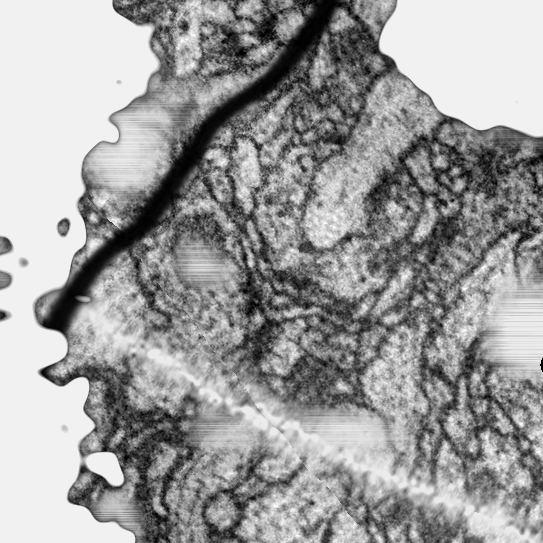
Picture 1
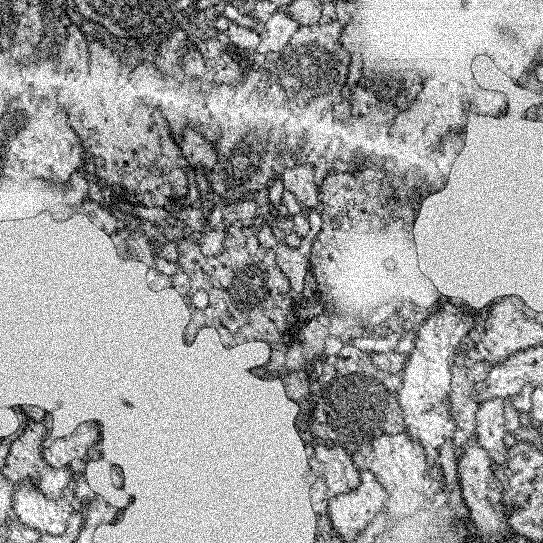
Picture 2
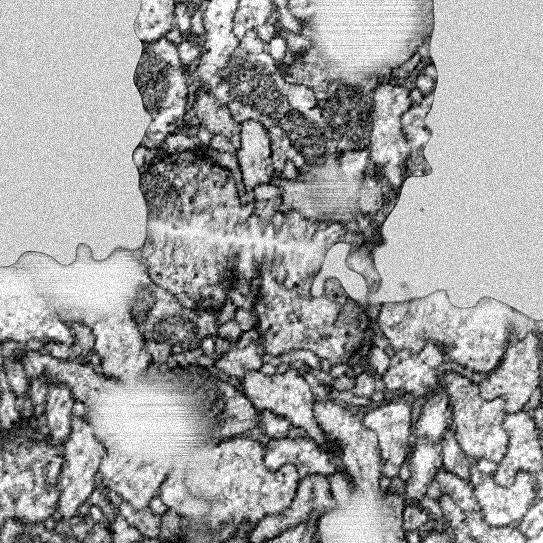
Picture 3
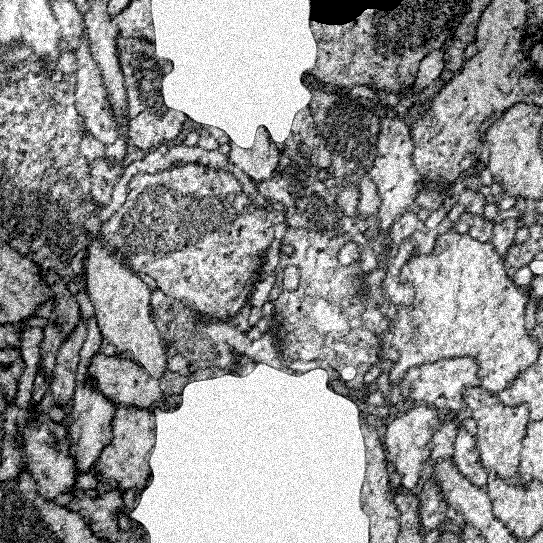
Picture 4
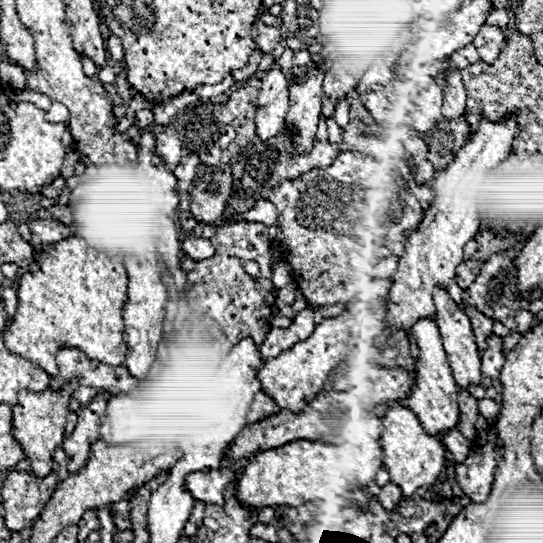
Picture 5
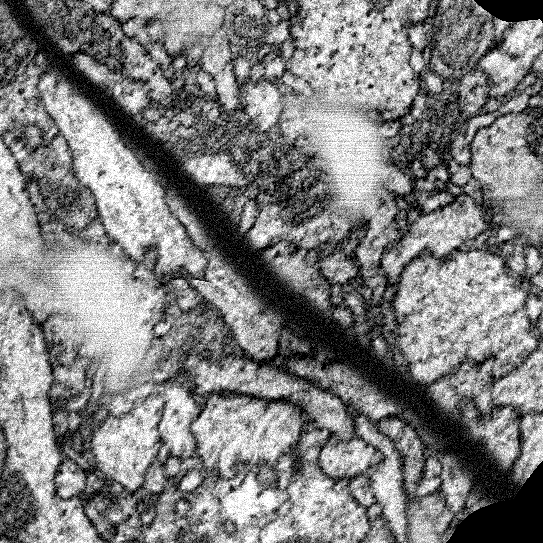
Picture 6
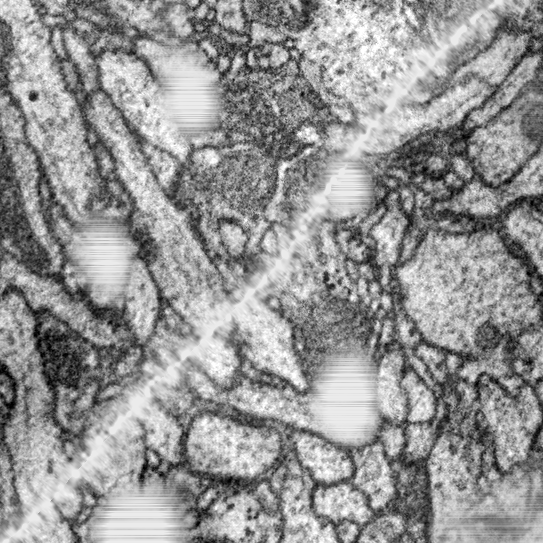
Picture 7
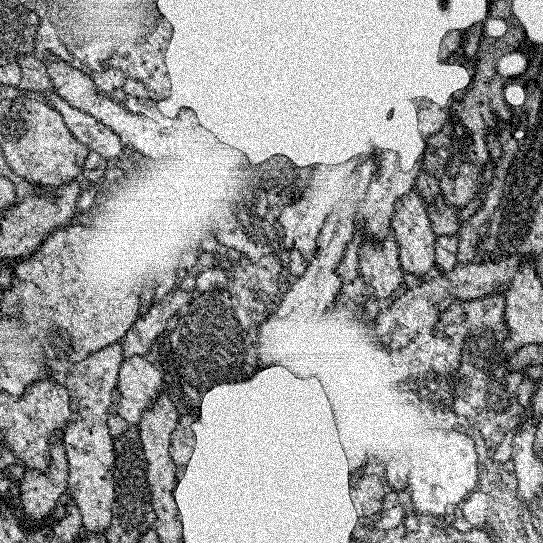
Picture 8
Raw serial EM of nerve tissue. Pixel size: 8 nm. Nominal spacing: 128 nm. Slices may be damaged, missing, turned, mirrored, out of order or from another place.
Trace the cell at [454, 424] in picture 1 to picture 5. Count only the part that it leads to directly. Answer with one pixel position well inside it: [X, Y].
[460, 346]

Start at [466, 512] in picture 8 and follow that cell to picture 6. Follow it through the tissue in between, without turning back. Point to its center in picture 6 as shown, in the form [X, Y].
[69, 482]

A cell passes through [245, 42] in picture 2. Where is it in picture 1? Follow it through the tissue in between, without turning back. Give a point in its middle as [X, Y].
[189, 14]

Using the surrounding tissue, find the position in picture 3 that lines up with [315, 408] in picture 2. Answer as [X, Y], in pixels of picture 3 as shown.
[231, 405]

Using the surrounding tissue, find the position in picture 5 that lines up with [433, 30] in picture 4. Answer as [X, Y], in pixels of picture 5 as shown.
[115, 25]

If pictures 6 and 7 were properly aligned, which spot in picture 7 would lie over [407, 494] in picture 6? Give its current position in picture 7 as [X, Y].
[384, 532]

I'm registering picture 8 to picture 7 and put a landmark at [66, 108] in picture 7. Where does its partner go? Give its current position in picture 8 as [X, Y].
[468, 103]

